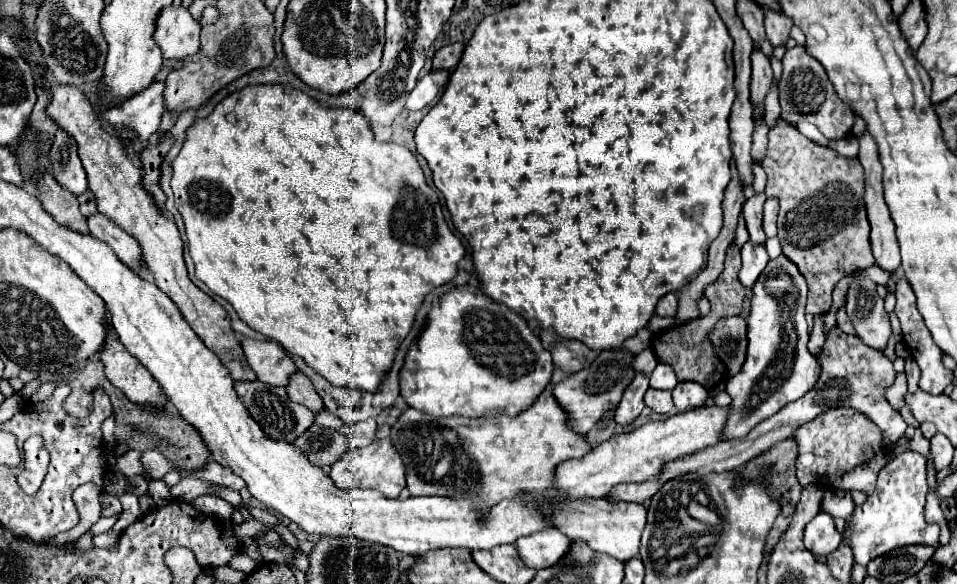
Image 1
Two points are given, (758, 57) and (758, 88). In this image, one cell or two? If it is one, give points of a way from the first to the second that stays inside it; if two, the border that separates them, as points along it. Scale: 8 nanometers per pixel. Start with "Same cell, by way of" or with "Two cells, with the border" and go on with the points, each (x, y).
Same cell, by way of (758, 73)

